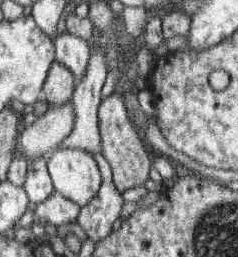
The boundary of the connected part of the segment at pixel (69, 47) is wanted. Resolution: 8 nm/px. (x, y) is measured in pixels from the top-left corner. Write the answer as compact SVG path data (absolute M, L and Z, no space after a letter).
M63 32L54 39L54 49L57 51L55 60L74 73L77 82L85 74L90 57L90 43L81 37L75 37L71 33Z

